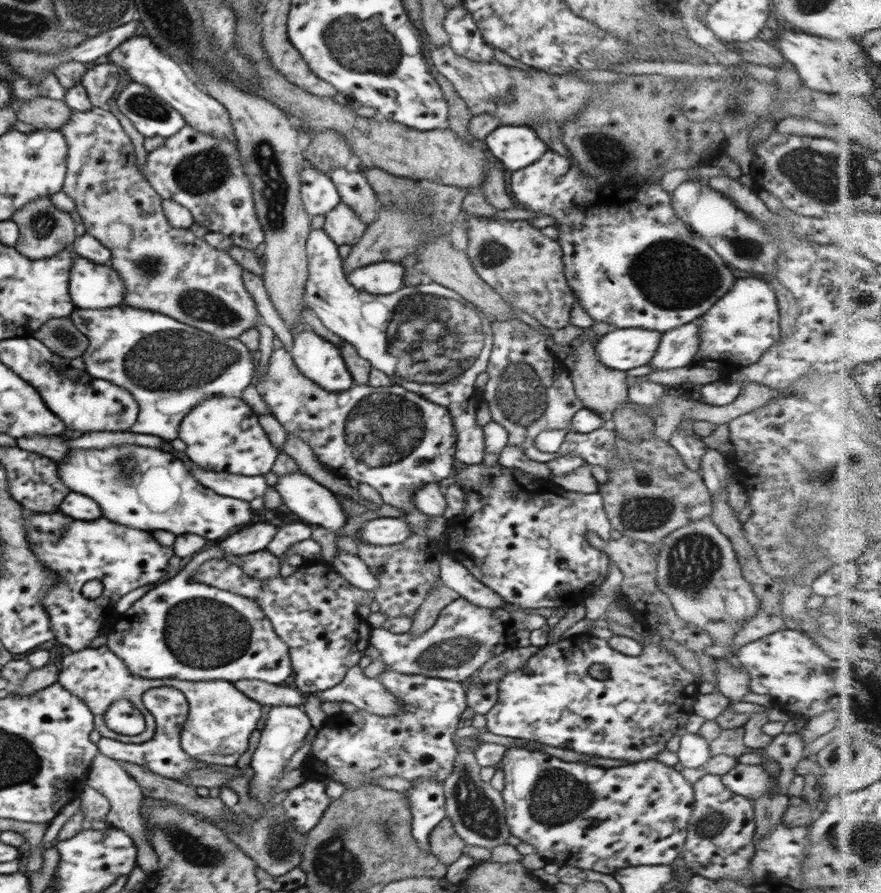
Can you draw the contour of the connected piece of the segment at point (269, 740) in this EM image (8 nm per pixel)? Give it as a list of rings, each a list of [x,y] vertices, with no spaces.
[[[297,706],[272,707],[268,712],[268,719],[265,720],[265,727],[261,730],[261,737],[258,747],[251,758],[250,767],[255,775],[249,782],[248,792],[252,793],[251,798],[266,800],[270,793],[276,789],[278,783],[284,779],[284,768],[288,766],[290,758],[314,733],[312,722],[306,715],[304,708]]]

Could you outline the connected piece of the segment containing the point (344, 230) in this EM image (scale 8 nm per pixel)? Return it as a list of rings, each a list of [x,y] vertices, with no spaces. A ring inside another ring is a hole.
[[[340,202],[325,214],[323,229],[337,245],[354,245],[362,238],[366,227],[353,208]]]

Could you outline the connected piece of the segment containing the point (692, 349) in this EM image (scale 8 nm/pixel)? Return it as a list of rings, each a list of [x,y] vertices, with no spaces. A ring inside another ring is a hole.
[[[699,319],[662,333],[657,353],[648,365],[658,371],[691,366],[701,346]]]

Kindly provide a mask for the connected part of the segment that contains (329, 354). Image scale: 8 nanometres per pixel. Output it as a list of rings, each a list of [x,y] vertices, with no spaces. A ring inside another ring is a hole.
[[[314,331],[295,333],[291,355],[298,370],[328,392],[348,390],[354,382],[339,347]]]

